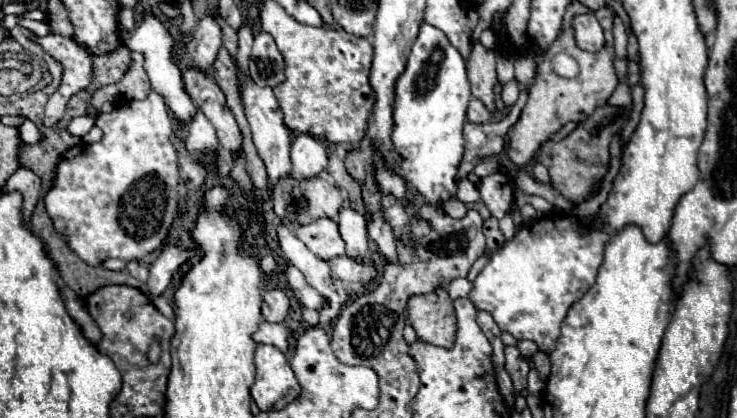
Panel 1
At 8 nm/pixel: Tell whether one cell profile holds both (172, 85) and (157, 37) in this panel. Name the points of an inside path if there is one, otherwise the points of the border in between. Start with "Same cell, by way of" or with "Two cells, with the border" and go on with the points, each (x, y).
Same cell, by way of (161, 61)

